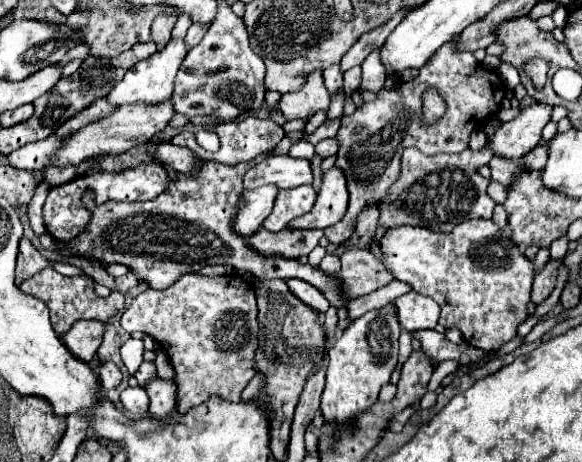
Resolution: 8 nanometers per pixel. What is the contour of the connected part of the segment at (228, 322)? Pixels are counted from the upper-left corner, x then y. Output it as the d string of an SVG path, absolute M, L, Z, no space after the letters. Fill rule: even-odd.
M184 274L182 278L178 278L170 288L166 290L146 290L142 292L140 296L134 298L132 306L122 314L122 328L126 332L144 332L148 336L152 336L162 348L164 352L170 356L170 362L174 366L174 372L176 372L176 384L178 384L178 410L180 412L188 412L190 408L206 402L212 394L218 394L218 396L224 396L226 400L232 400L232 402L240 402L240 394L242 390L248 386L248 382L252 380L252 376L256 374L256 350L258 350L258 306L256 306L256 296L254 296L254 286L248 284L246 280L238 278L238 274L228 274L228 276L218 276L218 278L200 278L200 276L194 276L194 274Z

